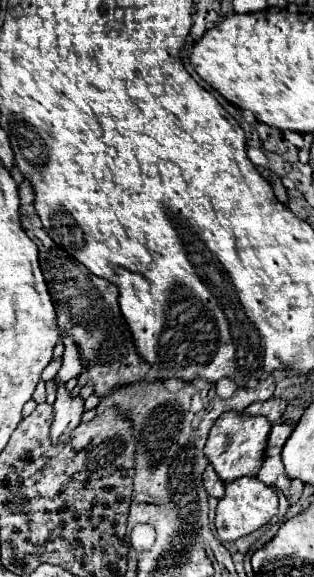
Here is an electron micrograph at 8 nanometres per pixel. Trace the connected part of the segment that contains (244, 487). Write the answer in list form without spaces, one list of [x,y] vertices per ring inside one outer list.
[[[243,476],[225,486],[225,496],[219,500],[215,512],[215,528],[223,542],[233,542],[265,526],[275,514],[277,514],[277,492],[271,486],[259,482],[257,478]]]

